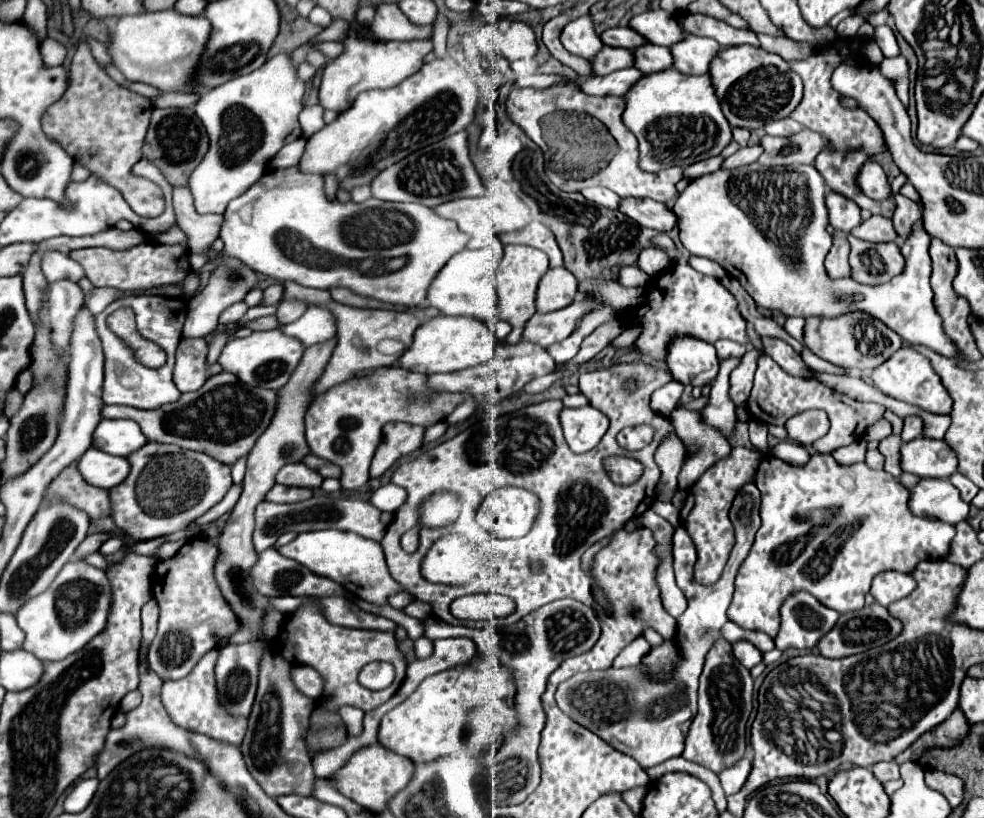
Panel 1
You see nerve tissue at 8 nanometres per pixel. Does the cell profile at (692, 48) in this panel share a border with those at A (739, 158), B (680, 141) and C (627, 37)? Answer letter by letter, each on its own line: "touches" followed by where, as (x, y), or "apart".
A: apart
B: touches (687, 73)
C: apart

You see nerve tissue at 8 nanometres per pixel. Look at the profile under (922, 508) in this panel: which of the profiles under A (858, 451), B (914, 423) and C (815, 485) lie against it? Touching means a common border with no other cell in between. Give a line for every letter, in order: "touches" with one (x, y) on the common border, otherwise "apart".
A: apart
B: apart
C: touches (924, 516)

